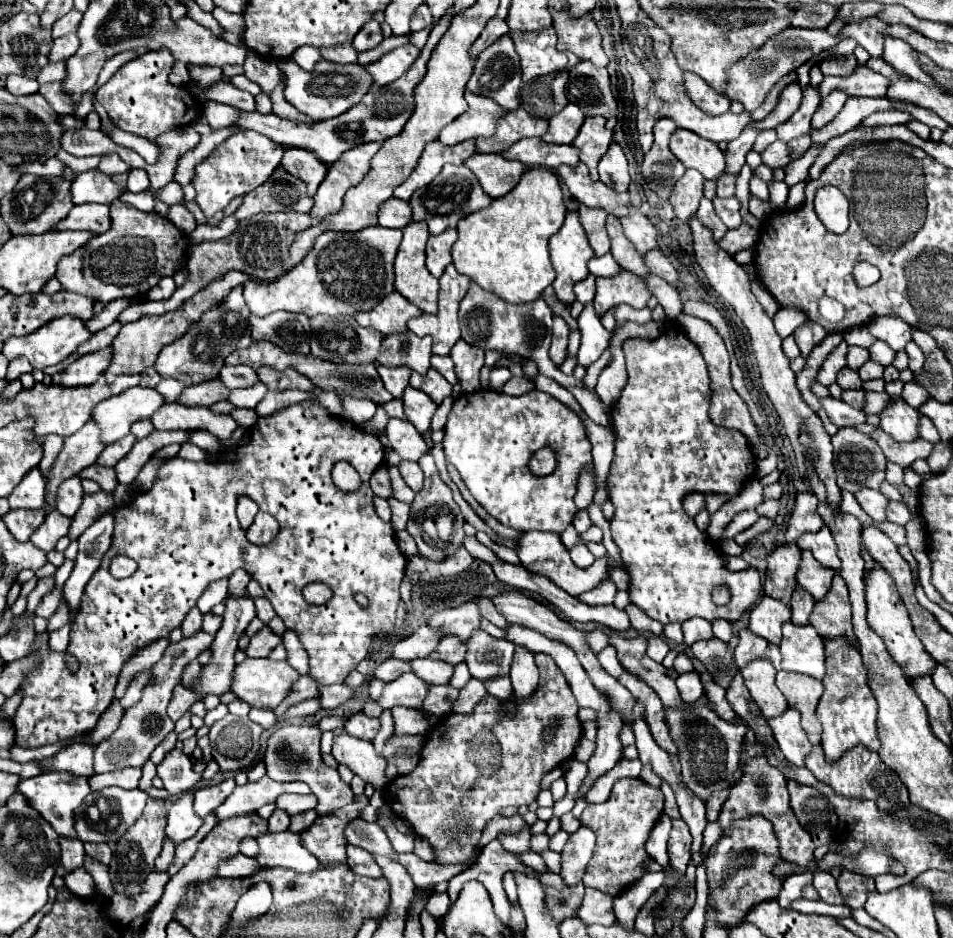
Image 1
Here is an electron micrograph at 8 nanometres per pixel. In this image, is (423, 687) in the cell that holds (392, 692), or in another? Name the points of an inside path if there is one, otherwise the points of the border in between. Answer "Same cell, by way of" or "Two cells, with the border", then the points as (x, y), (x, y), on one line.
Same cell, by way of (408, 690)

